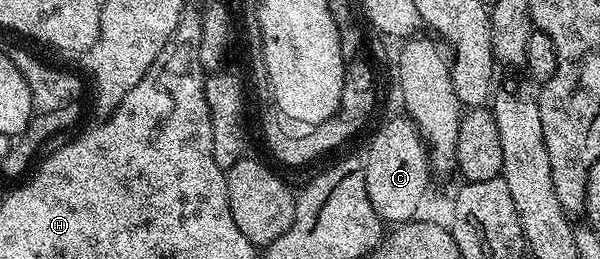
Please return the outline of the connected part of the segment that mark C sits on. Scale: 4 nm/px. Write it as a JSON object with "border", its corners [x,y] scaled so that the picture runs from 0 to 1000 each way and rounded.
{"border":[[[677,444],[645,467],[618,529],[612,560],[608,645],[608,737],[622,815],[642,861],[683,853],[705,792],[705,757],[712,745],[712,680],[722,668],[718,610],[710,556],[698,525],[698,490]]]}

